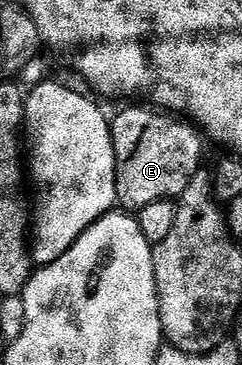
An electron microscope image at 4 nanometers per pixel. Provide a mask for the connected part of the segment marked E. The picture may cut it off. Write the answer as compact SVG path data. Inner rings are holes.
M134 104L131 110L122 110L112 118L112 130L115 135L122 133L142 135L134 147L126 146L117 151L118 175L116 176L117 205L126 212L139 212L156 200L165 198L176 200L192 184L202 162L203 135L197 126L189 120L183 120L170 112L157 109L141 110Z

